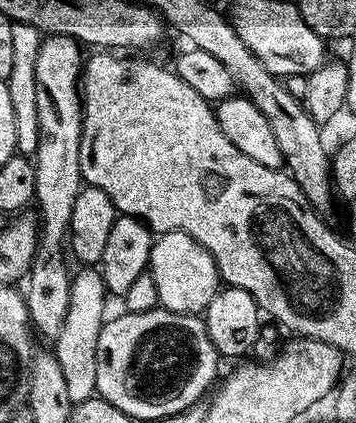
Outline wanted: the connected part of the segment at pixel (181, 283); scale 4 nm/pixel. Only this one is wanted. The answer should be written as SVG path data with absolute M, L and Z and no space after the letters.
M170 230L152 241L149 273L153 284L157 284L159 306L178 314L202 315L209 300L213 300L221 288L219 269L211 253L197 240L193 240L193 236L180 230Z

